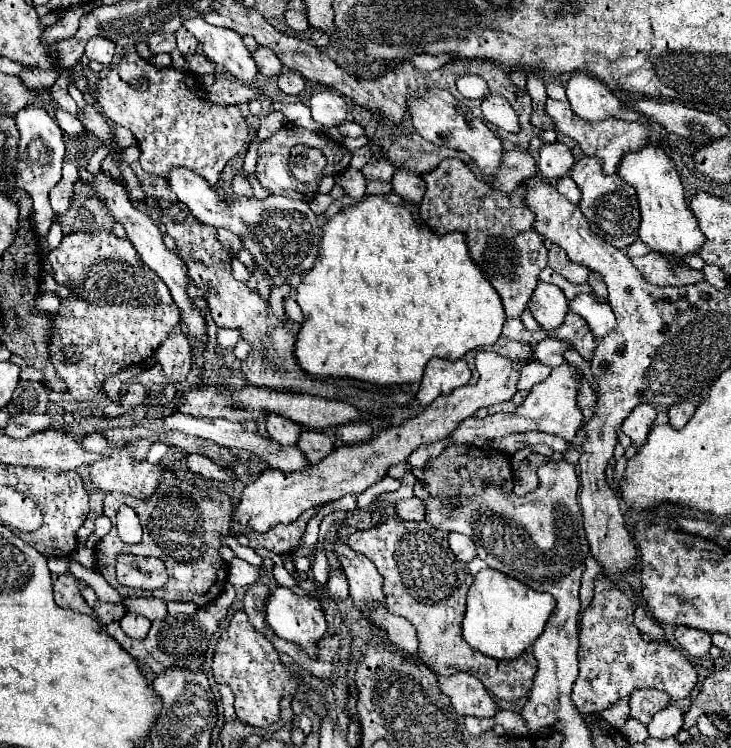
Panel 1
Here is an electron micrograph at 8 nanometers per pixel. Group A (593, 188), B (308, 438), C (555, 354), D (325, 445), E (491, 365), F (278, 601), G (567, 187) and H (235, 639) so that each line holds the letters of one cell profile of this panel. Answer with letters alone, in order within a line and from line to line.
A
B D
C
E
F
G
H

